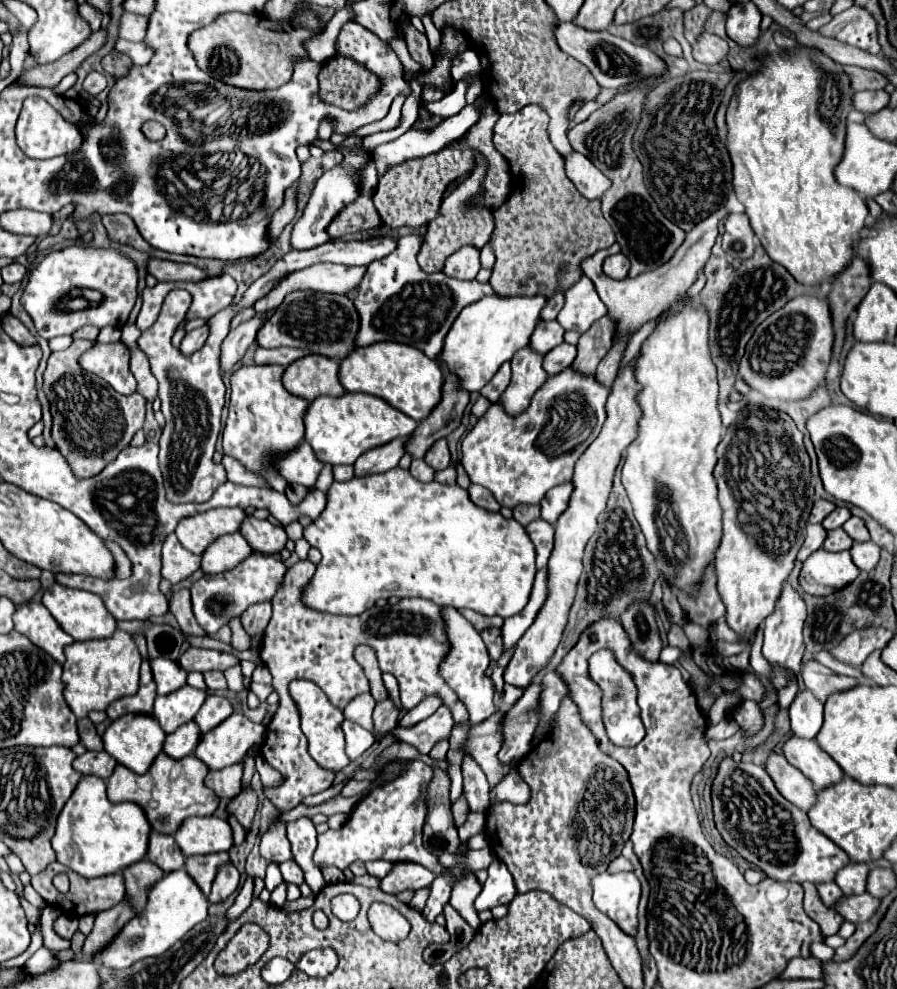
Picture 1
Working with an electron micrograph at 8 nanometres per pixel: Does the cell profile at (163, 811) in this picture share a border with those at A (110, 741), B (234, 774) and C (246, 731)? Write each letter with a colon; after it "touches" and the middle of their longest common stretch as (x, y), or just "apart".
A: touches (137, 772)
B: touches (208, 787)
C: touches (202, 761)

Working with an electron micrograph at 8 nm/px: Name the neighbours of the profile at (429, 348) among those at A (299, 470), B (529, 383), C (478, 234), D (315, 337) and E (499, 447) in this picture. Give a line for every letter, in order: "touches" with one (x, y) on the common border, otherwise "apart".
A: apart
B: apart
C: touches (418, 263)
D: touches (359, 320)
E: apart

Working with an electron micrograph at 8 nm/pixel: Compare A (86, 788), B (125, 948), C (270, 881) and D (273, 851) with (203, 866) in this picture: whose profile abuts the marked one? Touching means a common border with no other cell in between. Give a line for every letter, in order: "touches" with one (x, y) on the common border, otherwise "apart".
A: apart
B: touches (195, 882)
C: apart
D: apart

